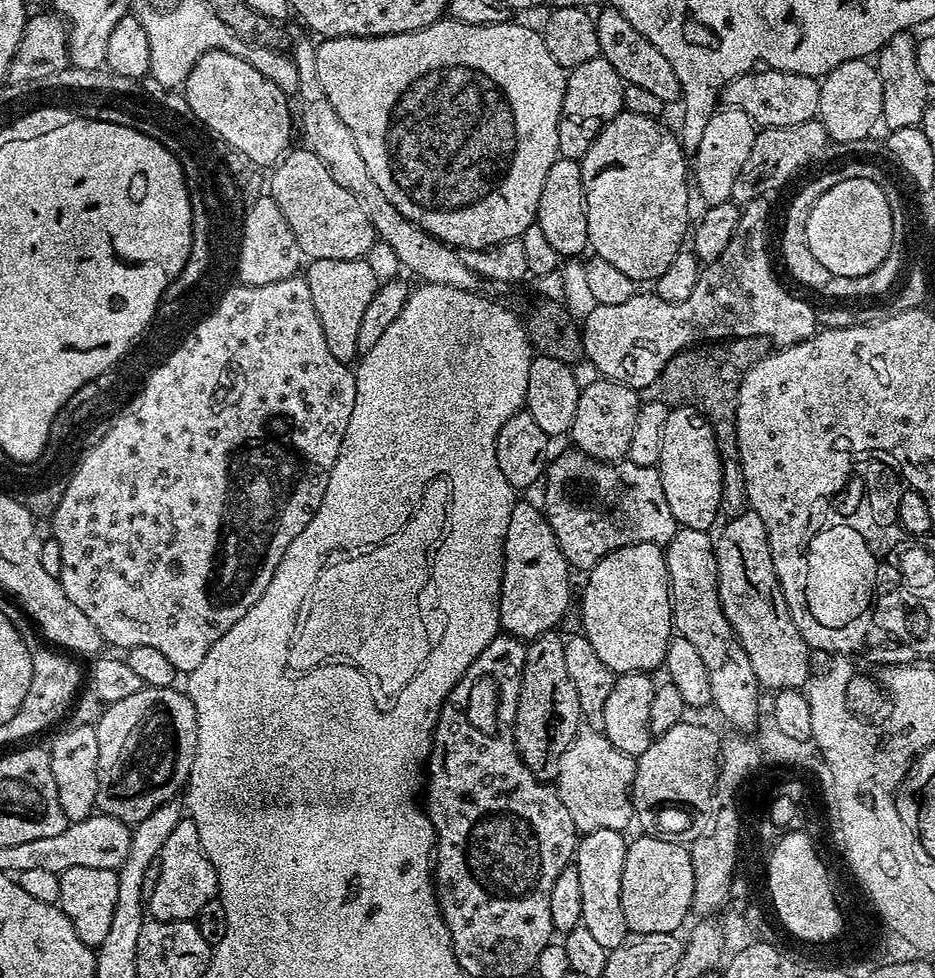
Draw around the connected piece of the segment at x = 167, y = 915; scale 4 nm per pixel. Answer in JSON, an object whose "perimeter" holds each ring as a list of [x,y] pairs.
{"perimeter":[[[181,818],[170,838],[166,838],[166,846],[162,846],[159,855],[162,871],[158,878],[158,886],[154,886],[154,894],[147,897],[146,908],[154,920],[190,920],[195,921],[198,910],[206,906],[206,902],[217,899],[216,867],[202,850],[202,838],[198,838],[198,826],[187,818]]]}

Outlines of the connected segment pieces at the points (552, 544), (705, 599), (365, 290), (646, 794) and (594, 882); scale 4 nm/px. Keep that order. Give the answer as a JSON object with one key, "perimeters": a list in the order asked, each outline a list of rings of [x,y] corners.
{"perimeters":[[[[517,502],[514,510],[510,510],[510,522],[506,526],[504,539],[504,573],[500,583],[500,626],[507,635],[531,642],[544,632],[551,632],[556,623],[564,616],[568,608],[568,599],[572,596],[572,588],[568,585],[570,565],[558,546],[558,538],[545,518],[543,511],[532,504]]],[[[677,527],[674,538],[664,548],[664,557],[668,571],[668,598],[672,602],[672,623],[678,635],[686,638],[686,642],[691,642],[698,649],[698,655],[706,665],[706,674],[710,674],[711,707],[717,708],[721,718],[736,728],[754,727],[760,716],[762,689],[756,681],[754,666],[750,666],[750,658],[746,658],[746,650],[736,640],[726,614],[722,614],[718,598],[718,570],[713,537],[702,530]]],[[[322,258],[311,261],[307,268],[306,279],[310,286],[310,298],[314,298],[318,322],[322,322],[326,346],[330,346],[330,354],[334,354],[338,362],[351,365],[358,356],[358,330],[362,326],[362,317],[366,306],[370,306],[370,298],[374,298],[378,281],[364,258]]],[[[681,722],[675,724],[666,734],[655,737],[652,745],[636,760],[636,777],[632,783],[632,807],[635,819],[645,833],[656,834],[660,829],[660,804],[677,804],[680,808],[704,808],[714,800],[716,791],[717,764],[720,761],[721,737],[716,737],[700,724]]],[[[594,830],[579,837],[574,857],[578,883],[582,890],[582,918],[580,922],[602,947],[609,950],[622,946],[630,933],[626,914],[622,914],[622,866],[626,866],[629,841],[618,830]]]]}

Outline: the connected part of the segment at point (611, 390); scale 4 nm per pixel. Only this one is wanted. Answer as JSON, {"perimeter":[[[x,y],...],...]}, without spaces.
{"perimeter":[[[599,378],[596,382],[580,389],[578,410],[574,410],[574,422],[570,439],[575,447],[595,460],[616,462],[627,457],[630,450],[630,437],[634,431],[634,418],[642,403],[639,391],[616,380]]]}

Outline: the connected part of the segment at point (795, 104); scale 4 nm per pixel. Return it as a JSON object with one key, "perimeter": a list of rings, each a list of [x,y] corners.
{"perimeter":[[[764,68],[747,72],[730,81],[722,89],[722,100],[727,107],[741,108],[752,123],[760,128],[798,126],[798,122],[817,119],[820,83],[814,76]]]}

